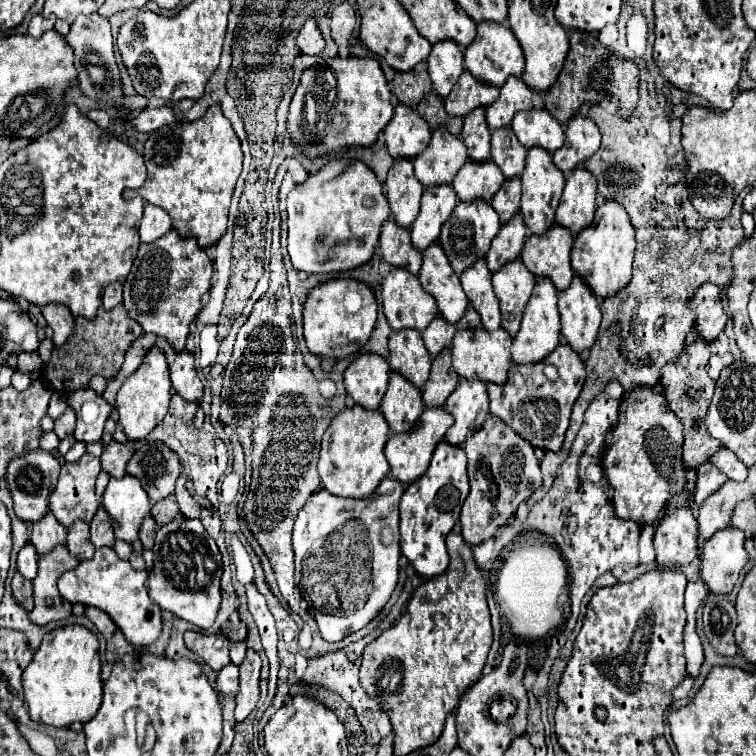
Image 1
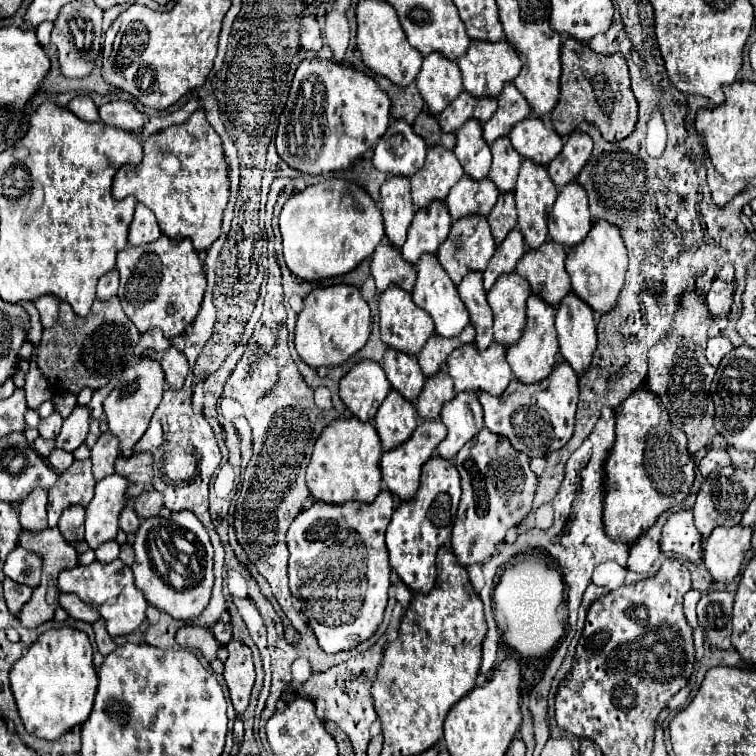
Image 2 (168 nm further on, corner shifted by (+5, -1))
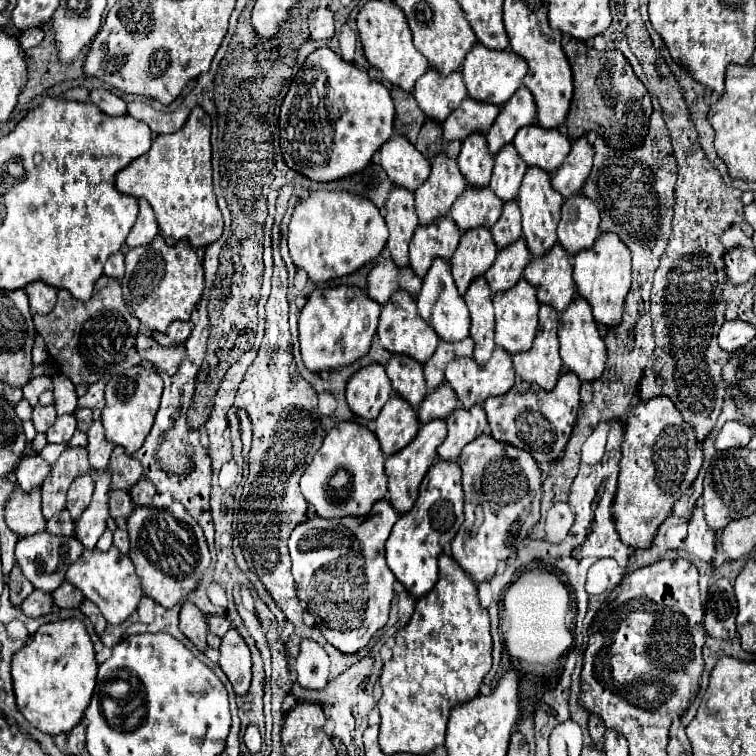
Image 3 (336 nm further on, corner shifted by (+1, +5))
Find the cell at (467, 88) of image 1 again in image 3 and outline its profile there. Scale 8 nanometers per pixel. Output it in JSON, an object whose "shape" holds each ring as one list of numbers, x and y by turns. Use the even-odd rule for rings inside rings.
{"shape":[[465,98,459,104,459,108,455,108,441,124,443,136,447,140,463,140,473,132,487,132,487,128,495,122,497,114,499,114,499,106]]}

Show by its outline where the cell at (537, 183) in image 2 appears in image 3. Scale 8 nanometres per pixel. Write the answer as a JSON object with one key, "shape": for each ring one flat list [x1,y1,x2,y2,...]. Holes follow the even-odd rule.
{"shape":[[529,166,519,190,519,208,523,216,523,236,533,256,541,256,555,246,557,242,555,228,559,222,561,204,563,204,563,196,551,186,551,176,543,174,543,170,535,170,535,166]]}

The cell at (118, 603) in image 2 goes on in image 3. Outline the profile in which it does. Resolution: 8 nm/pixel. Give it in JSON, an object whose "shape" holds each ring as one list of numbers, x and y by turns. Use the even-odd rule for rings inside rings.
{"shape":[[115,546,109,552,99,550,85,550,85,554,67,568,65,580,71,582,75,588,79,588,87,600,97,604,101,614,109,624,121,624,125,622,139,606,143,598,143,590,139,584,139,578,135,574,135,566,129,556,121,554]]}

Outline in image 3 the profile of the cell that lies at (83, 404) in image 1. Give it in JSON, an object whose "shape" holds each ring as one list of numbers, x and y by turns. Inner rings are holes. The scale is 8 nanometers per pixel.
{"shape":[[63,414,55,420,55,424,47,430,47,442,69,442,77,430,75,414]]}

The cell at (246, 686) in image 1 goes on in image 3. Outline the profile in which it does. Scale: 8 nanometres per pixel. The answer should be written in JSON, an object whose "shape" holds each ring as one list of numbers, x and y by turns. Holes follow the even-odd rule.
{"shape":[[229,630,221,638,219,666,227,674,237,696,245,696,251,684,251,652,237,630]]}

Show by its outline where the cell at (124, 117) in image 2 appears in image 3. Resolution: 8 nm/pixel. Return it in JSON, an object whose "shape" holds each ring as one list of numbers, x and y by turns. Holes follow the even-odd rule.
{"shape":[[99,88,99,90,91,90,91,102,105,114,109,116,125,116,127,114,127,104,125,100,121,100,119,96,115,96,113,92]]}

